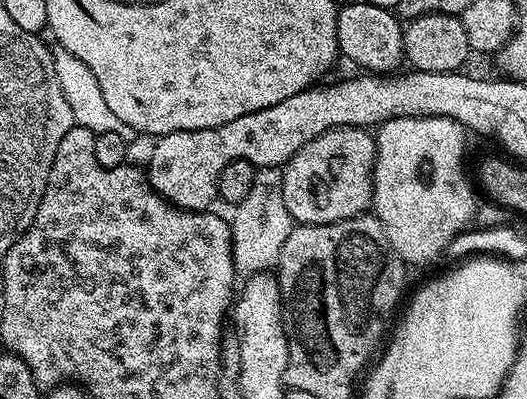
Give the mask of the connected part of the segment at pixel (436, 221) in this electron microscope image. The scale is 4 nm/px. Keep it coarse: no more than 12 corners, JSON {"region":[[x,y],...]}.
{"region":[[387,120],[371,207],[405,265],[473,223],[458,121]]}

